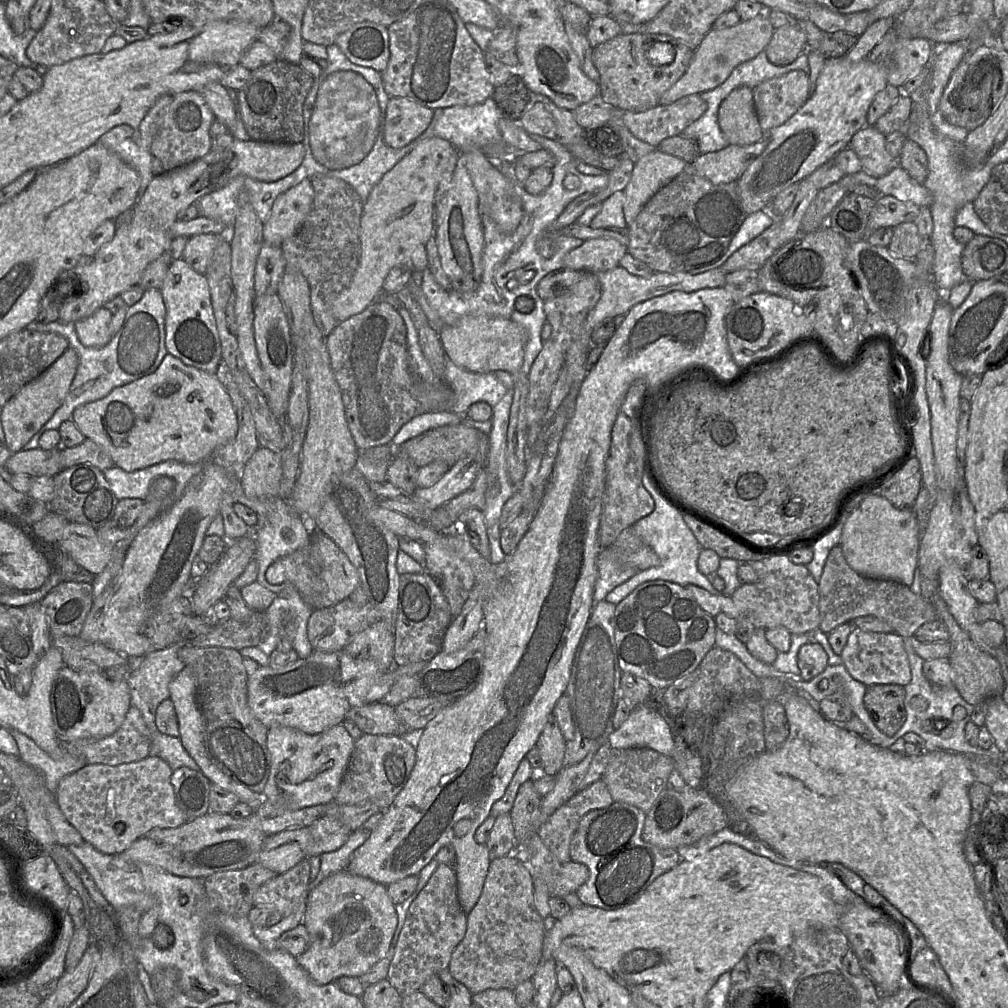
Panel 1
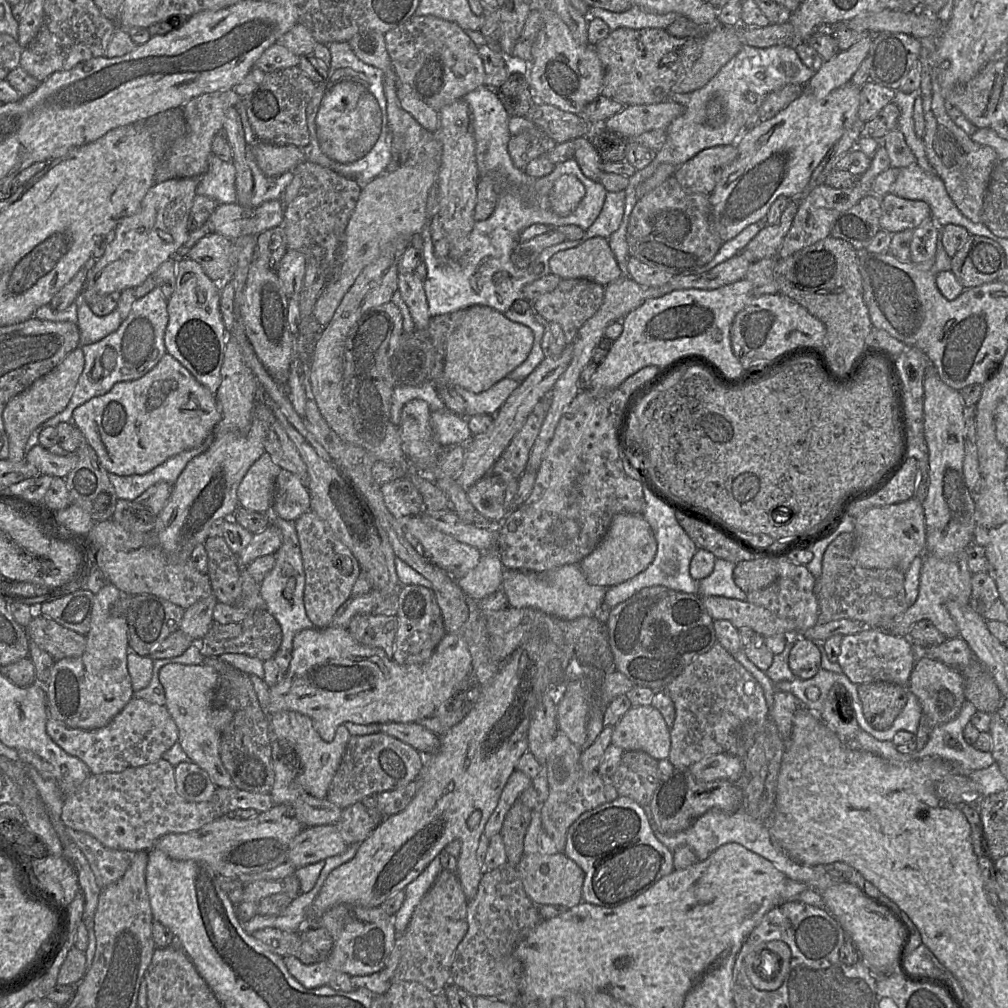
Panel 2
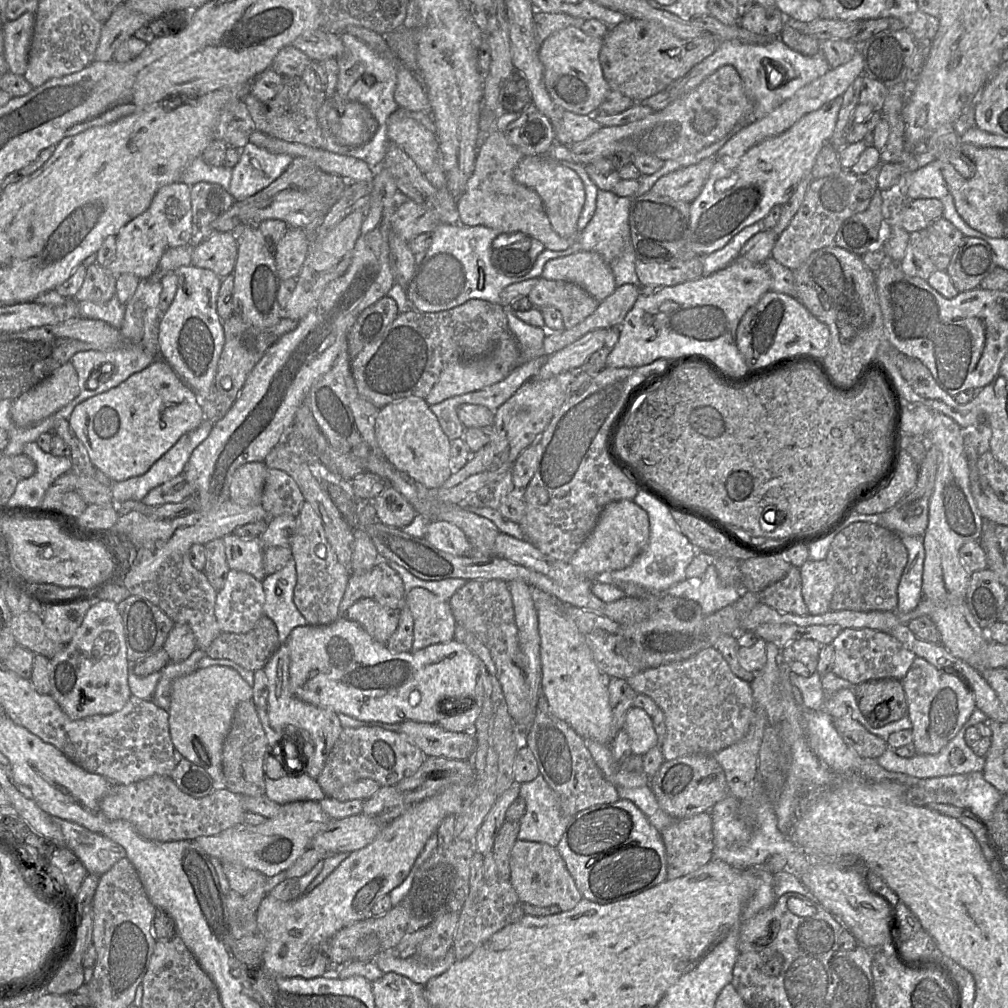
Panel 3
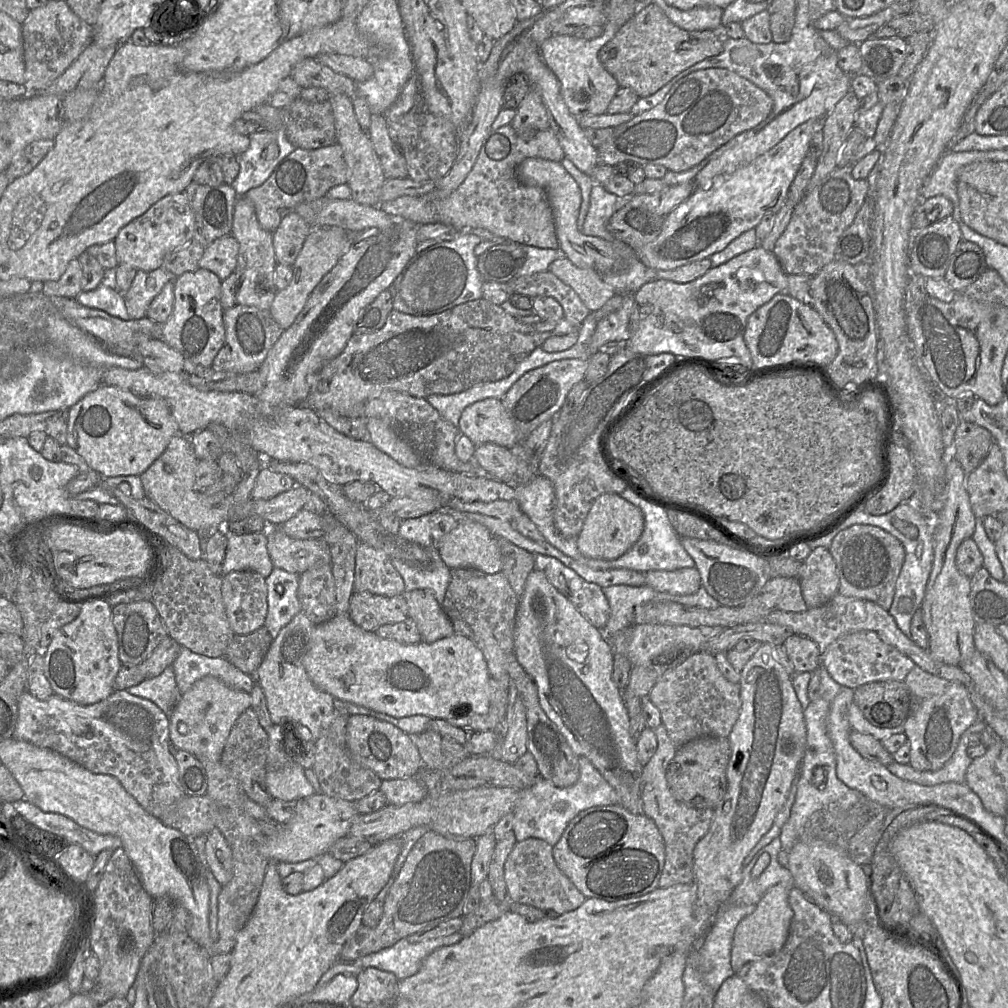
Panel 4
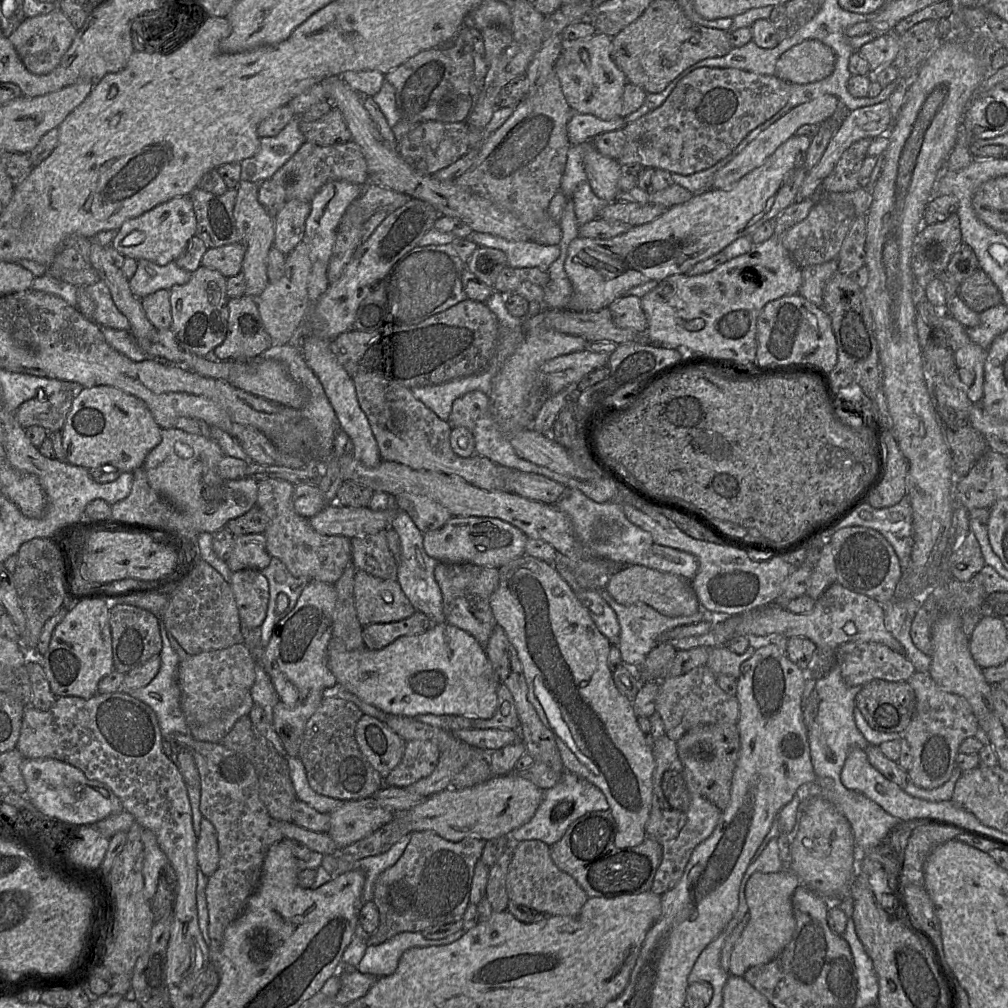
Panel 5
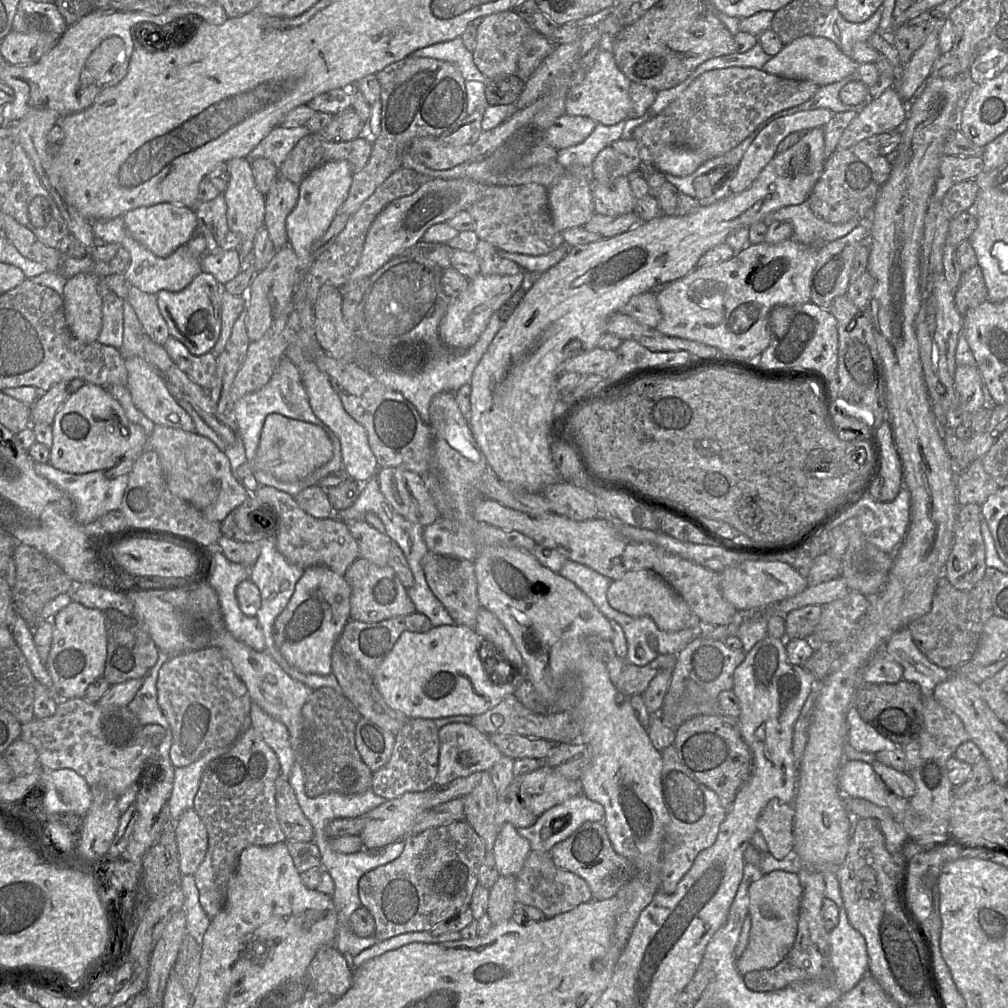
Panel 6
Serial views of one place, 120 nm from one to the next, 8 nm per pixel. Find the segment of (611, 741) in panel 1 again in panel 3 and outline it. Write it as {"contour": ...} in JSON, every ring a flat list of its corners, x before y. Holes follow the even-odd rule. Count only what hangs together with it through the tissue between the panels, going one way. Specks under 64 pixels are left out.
{"contour":[[634,706,628,711,624,728,630,738,633,754,644,755,651,748,660,745,653,719,642,708]]}

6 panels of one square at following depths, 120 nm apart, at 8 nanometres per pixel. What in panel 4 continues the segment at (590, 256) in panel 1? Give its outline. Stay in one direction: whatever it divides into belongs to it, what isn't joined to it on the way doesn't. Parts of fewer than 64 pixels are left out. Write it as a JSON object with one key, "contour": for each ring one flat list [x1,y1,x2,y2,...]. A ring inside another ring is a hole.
{"contour":[[566,257,552,262,548,271,570,286,590,312,600,309,616,294,615,289,604,282,602,275,597,271,579,268]]}

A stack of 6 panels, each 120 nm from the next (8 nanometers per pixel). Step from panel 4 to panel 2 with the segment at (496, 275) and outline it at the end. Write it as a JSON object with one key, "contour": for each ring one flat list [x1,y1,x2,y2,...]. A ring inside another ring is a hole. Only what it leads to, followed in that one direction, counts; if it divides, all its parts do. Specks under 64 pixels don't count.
{"contour":[[550,229,547,233,519,243,511,254,511,260,519,269,533,268,535,266,535,260,544,249,565,240,566,237,562,232]]}

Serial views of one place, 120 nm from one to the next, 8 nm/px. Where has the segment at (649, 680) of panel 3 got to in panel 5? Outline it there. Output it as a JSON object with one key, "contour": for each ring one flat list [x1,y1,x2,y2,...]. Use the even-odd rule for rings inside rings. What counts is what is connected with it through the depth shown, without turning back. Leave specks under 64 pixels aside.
{"contour":[[706,665,663,679,655,700,656,711,664,723,666,735,677,742,687,731,701,724,737,724,739,703,736,695,725,693,717,683,717,675]]}

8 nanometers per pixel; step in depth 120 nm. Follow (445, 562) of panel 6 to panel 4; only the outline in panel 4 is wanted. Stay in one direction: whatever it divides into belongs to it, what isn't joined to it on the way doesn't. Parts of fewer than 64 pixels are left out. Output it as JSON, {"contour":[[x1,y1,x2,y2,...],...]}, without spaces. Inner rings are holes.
{"contour":[[451,569,450,582,447,587,442,608,454,628,454,632,469,638,482,652,490,675,505,688,509,688,510,677,507,671,508,658,513,653,513,627,519,598,511,589,506,577,500,571,485,574,475,569]]}

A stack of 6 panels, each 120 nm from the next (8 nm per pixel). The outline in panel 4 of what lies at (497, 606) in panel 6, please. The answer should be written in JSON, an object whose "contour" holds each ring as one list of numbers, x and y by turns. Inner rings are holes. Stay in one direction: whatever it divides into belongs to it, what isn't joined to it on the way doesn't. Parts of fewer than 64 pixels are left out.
{"contour":[[533,569,529,573,525,582,524,591,518,601,513,627,513,654,520,666,536,684,541,707,550,720,556,724,572,750,578,756,584,756,591,761,591,763,602,774,605,780,614,788,618,796,618,803,620,805,634,814,642,813,641,786,644,766,638,759,637,743,630,734,630,716,628,709,625,705,621,690,617,687,613,680,614,652,611,643,601,630,596,629,577,611,574,605,566,597,564,597,550,584,542,571,536,569]]}

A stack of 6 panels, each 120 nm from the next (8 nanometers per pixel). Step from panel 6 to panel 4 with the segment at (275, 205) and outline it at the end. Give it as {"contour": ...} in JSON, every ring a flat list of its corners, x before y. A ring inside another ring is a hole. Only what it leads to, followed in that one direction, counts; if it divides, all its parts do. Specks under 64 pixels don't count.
{"contour":[[285,211,277,229,272,233,272,244,274,247,276,263,292,266,303,246,312,227,296,212]]}

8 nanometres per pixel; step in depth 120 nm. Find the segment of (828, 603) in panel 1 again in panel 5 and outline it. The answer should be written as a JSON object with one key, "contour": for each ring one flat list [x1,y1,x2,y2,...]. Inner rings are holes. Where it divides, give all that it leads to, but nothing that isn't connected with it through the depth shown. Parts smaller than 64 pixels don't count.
{"contour":[[861,526,839,529,831,536,837,582,843,587,868,596,881,605,888,604,894,597,901,578,900,561,886,538,878,531]]}

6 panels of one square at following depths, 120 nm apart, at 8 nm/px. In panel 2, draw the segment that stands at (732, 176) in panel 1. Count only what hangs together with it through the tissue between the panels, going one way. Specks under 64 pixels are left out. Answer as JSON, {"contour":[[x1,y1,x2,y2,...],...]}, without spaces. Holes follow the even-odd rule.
{"contour":[[735,144,704,149,680,165,673,176,687,191,710,195,724,167,738,155]]}

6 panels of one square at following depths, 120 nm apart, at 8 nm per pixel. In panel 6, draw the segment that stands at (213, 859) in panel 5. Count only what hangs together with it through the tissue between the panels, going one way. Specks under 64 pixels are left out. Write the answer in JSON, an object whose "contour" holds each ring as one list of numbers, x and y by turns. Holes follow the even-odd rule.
{"contour":[[193,809,185,810,175,824,175,837,178,848,181,875,193,875,202,863,208,848,208,832,199,814]]}

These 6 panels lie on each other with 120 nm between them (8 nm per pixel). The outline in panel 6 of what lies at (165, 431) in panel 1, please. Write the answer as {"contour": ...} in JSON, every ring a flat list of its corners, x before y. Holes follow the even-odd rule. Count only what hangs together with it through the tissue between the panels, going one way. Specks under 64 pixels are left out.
{"contour":[[85,384,56,413,51,425,53,444,49,463,72,474,105,471,121,458,137,458,147,449,149,434,130,421,120,402,104,387]]}

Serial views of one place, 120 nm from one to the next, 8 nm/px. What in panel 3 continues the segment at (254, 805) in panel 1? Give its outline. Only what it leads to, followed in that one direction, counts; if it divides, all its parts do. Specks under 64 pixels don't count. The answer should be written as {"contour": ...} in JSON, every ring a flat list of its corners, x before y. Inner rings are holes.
{"contour":[[212,665,196,668,193,672,176,678,171,687,168,710,169,728,174,748,183,757,203,767,212,777,214,789,225,788,222,749,231,728,238,704,252,699,252,686,233,668]]}

